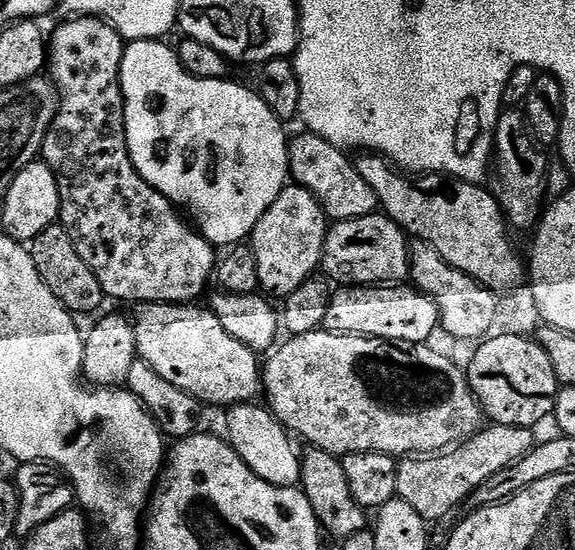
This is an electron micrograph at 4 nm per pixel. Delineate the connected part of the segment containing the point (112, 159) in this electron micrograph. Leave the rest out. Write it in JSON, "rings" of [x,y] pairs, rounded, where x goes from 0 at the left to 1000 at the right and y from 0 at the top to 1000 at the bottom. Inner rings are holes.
{"rings":[[[134,29],[117,33],[117,38],[85,65],[85,144],[96,155],[96,165],[103,171],[103,205],[96,220],[89,224],[89,238],[82,242],[71,278],[73,296],[83,298],[96,311],[99,338],[103,340],[103,398],[101,405],[127,433],[127,447],[134,447],[134,462],[162,491],[169,513],[176,513],[181,540],[200,545],[242,545],[257,553],[330,553],[344,547],[344,538],[360,524],[360,515],[369,515],[377,495],[376,453],[355,433],[330,405],[323,407],[308,384],[306,373],[299,371],[289,356],[282,356],[273,344],[259,338],[252,324],[231,302],[228,282],[221,271],[221,238],[217,236],[217,215],[214,213],[214,165],[207,155],[210,135],[210,113],[217,75],[207,56],[188,36],[176,29]]]}

